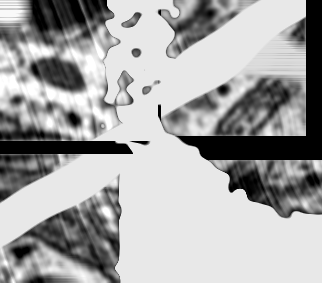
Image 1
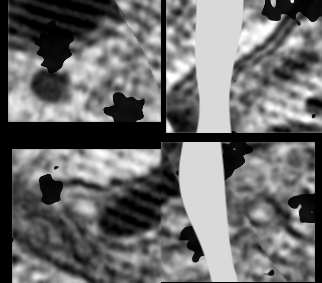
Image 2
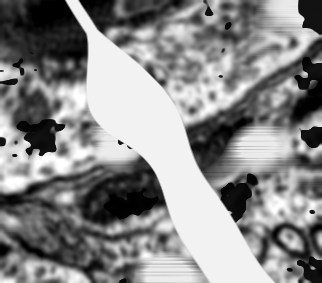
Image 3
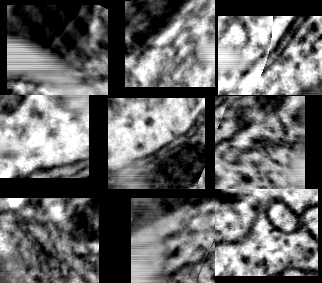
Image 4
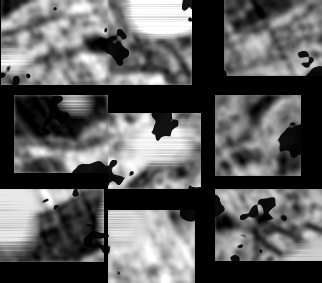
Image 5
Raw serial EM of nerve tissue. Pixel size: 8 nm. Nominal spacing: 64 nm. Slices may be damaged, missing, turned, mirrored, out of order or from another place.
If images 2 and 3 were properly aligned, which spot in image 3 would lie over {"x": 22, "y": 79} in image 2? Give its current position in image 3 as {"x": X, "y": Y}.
{"x": 12, "y": 101}

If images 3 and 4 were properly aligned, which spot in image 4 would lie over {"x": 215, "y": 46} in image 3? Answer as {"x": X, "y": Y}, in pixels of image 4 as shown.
{"x": 187, "y": 67}

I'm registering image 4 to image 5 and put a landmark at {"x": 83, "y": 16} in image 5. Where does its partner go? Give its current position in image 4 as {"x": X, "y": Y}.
{"x": 214, "y": 228}

